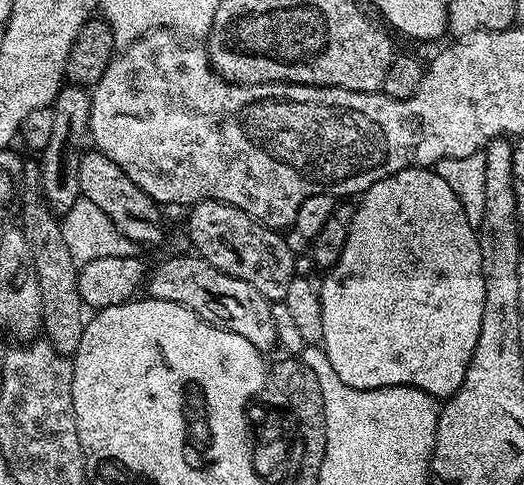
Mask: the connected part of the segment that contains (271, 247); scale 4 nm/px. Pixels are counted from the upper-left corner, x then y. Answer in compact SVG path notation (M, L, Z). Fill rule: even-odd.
M198 200L188 212L189 240L193 243L192 251L196 255L211 262L215 270L223 270L223 274L231 274L231 278L239 278L255 286L255 290L259 290L259 294L266 296L270 302L284 301L287 288L295 275L295 269L293 269L293 252L289 249L288 242L281 237L284 235L280 231L268 228L266 224L260 224L243 210L218 200Z

